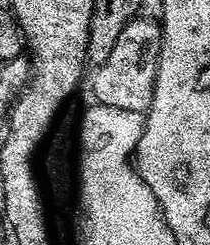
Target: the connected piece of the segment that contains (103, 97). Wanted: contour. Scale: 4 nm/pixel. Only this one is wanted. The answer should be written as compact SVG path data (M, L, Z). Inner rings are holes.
M144 16L130 20L119 32L119 40L115 40L115 48L111 48L111 56L103 60L101 66L96 67L93 74L93 94L102 106L113 108L127 108L129 112L145 114L151 108L155 76L159 64L161 51L160 21Z

